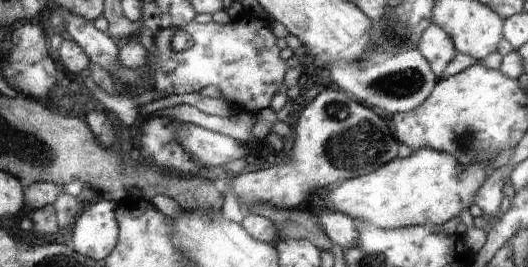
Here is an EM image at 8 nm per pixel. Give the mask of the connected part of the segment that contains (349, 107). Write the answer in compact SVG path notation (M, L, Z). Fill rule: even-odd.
M341 88L337 91L326 89L297 115L291 161L275 164L266 170L234 175L231 185L245 217L248 212L257 213L257 208L262 205L282 210L295 209L319 187L331 183L338 186L357 176L375 172L397 157L397 149L400 149L399 143L391 137L385 121L374 111L355 103Z

